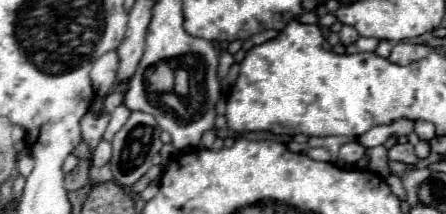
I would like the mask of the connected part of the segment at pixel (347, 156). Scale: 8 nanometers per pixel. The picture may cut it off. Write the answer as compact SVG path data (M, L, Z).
M348 142L348 144L344 144L342 148L340 148L340 152L338 152L338 158L342 160L342 162L346 162L346 164L356 164L362 156L366 154L366 148L362 148L358 142Z

